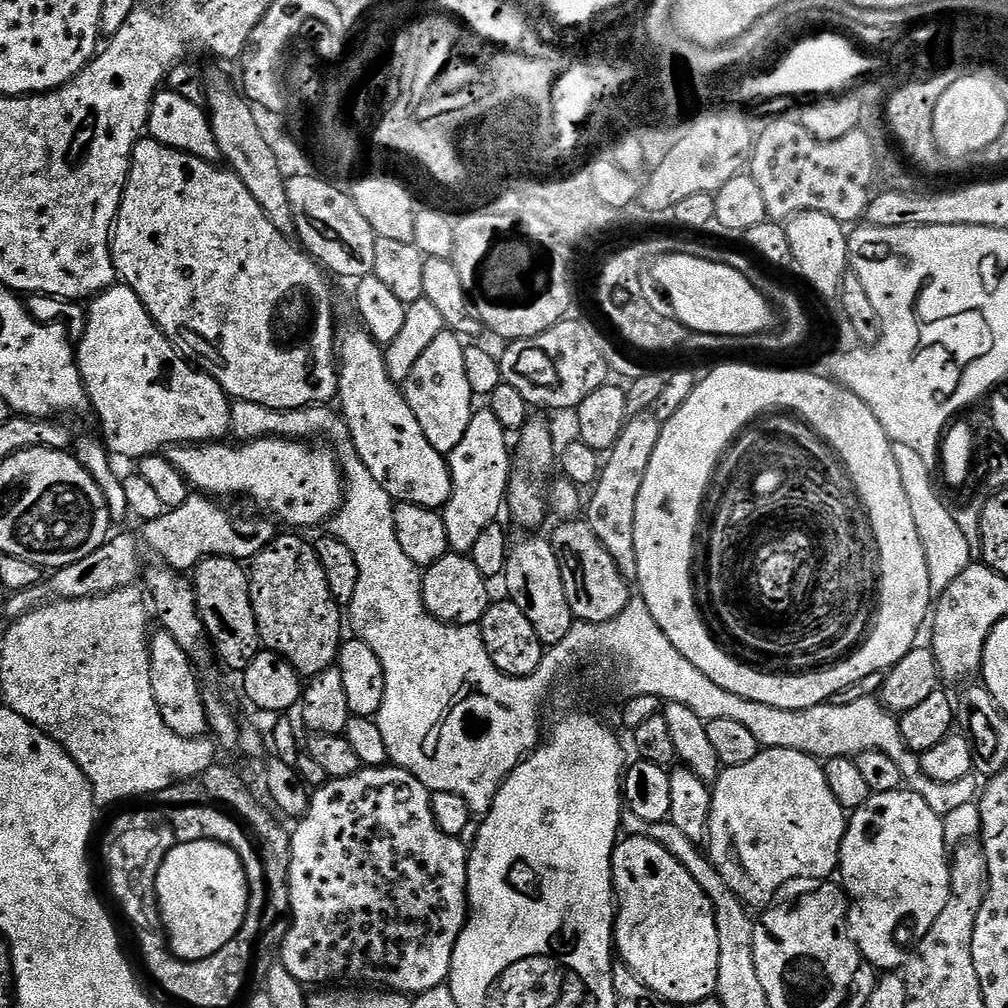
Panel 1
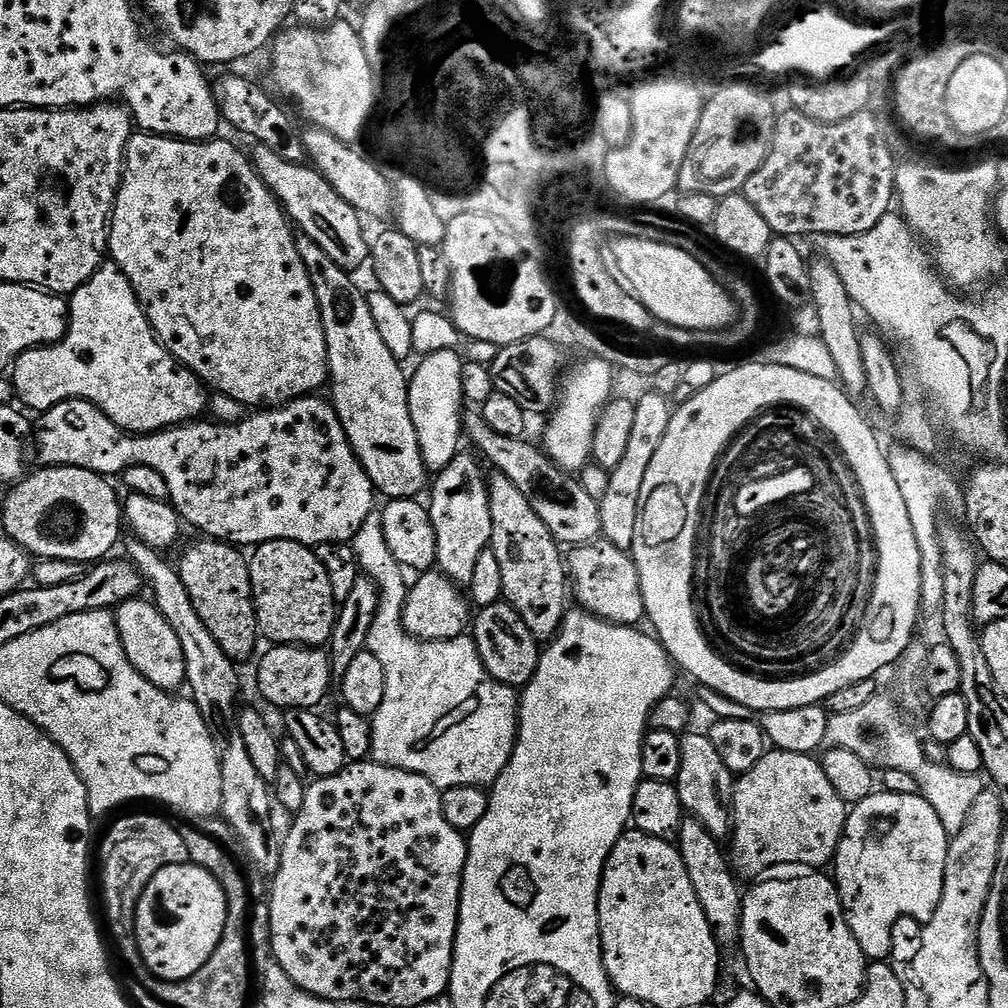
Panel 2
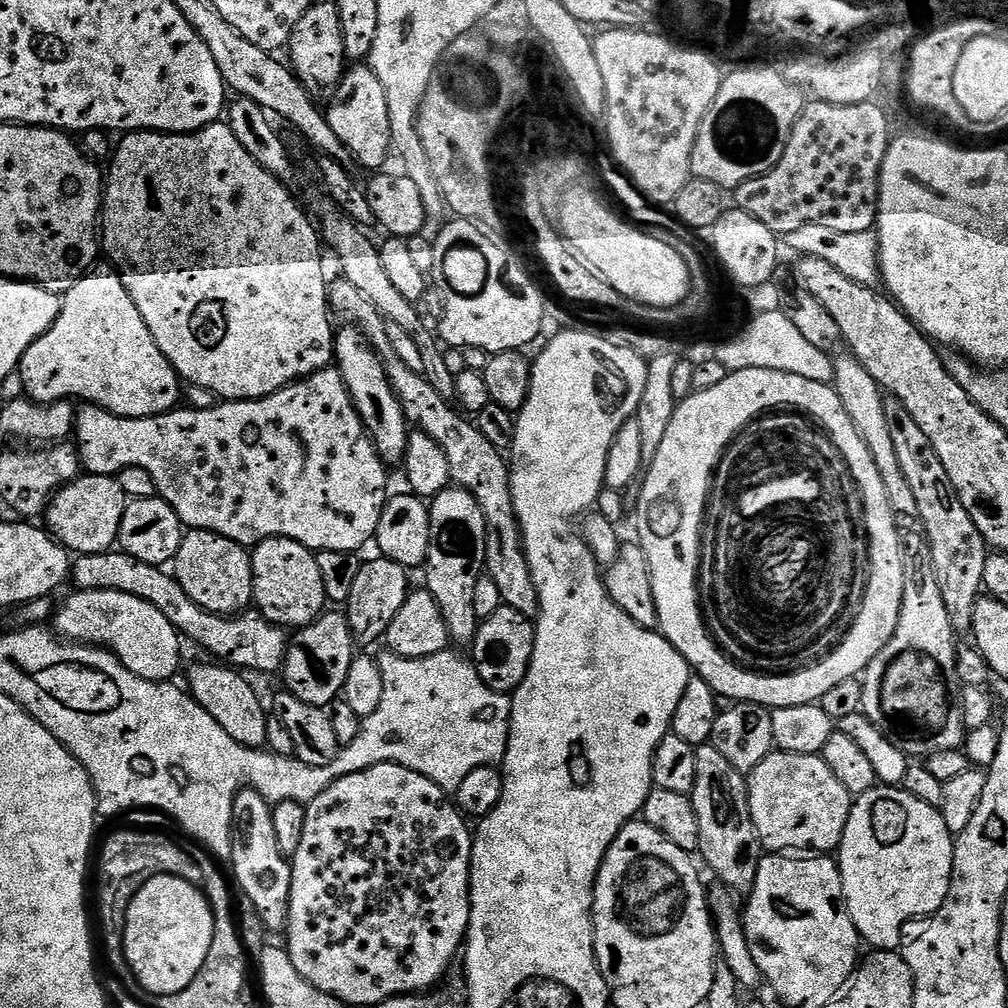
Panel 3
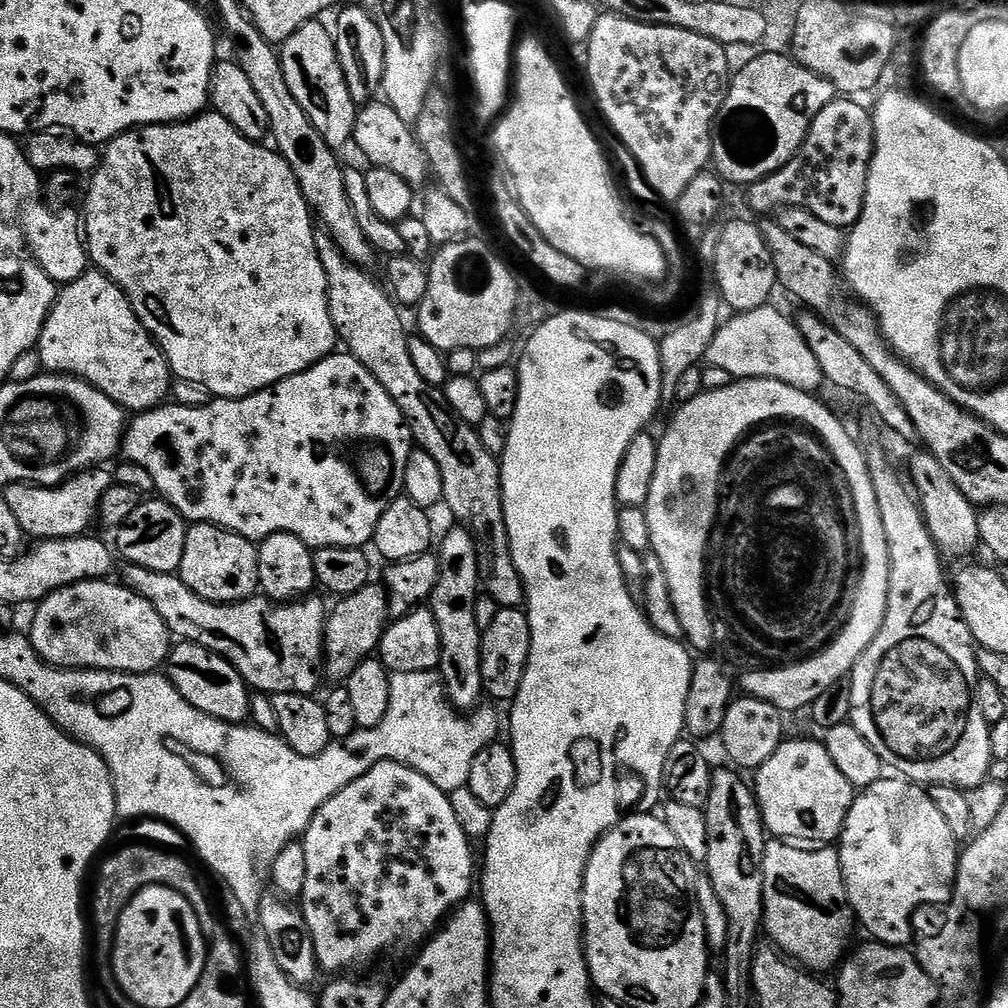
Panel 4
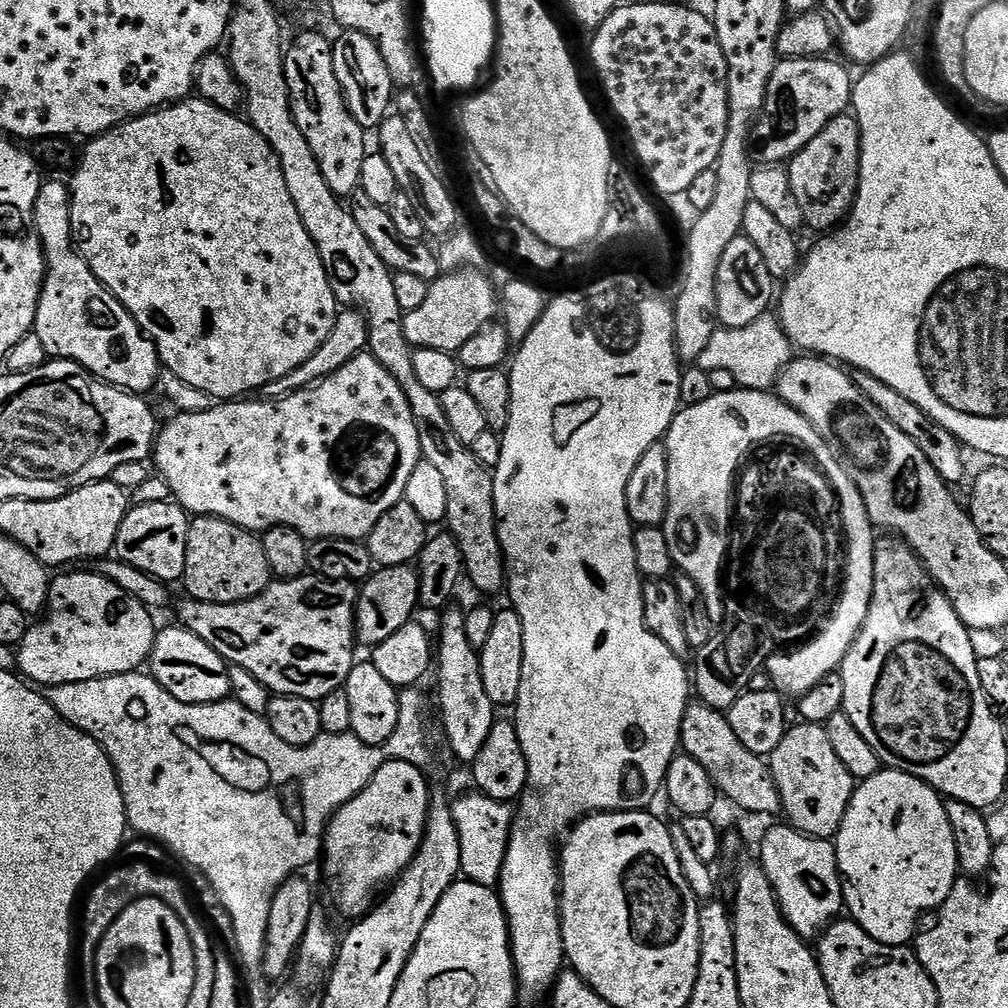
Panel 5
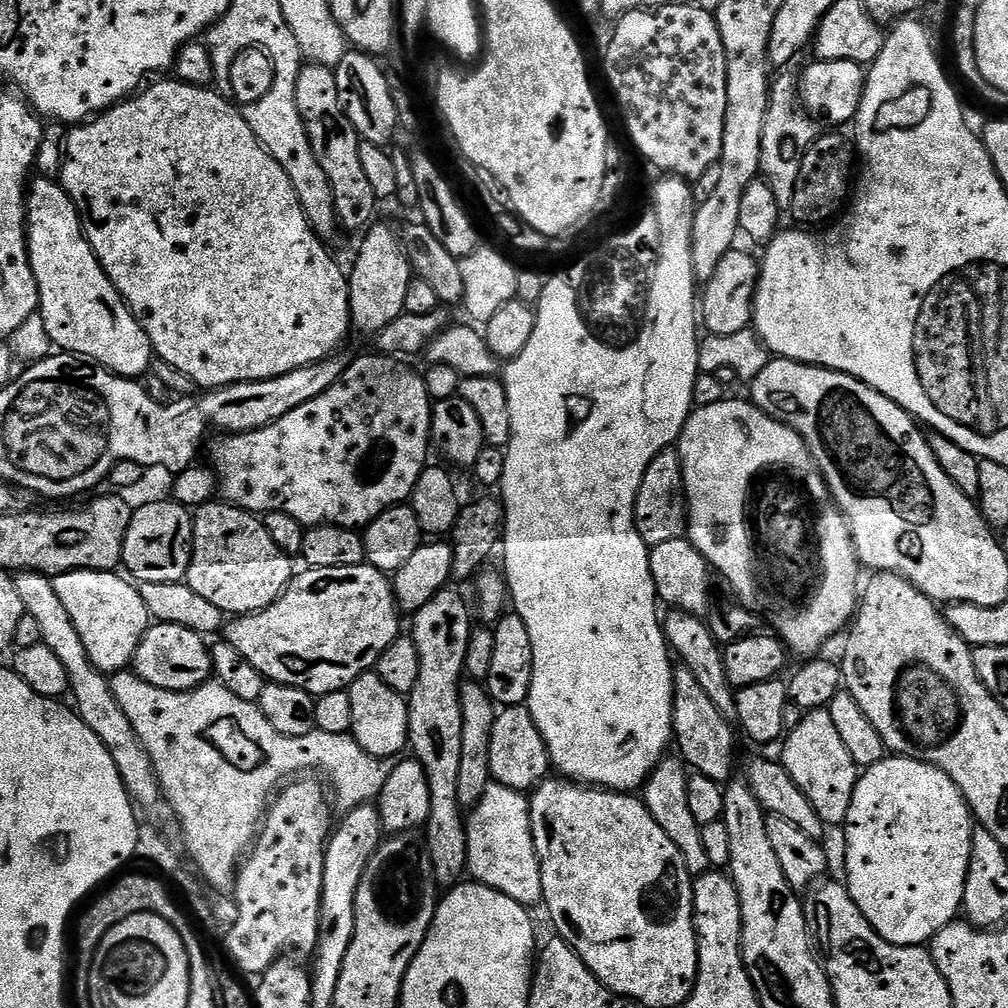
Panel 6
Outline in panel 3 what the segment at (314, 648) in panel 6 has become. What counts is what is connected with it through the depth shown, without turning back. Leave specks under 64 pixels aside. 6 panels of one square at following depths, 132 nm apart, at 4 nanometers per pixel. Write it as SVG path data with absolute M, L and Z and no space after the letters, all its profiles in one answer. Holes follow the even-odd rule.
M109 550L98 554L77 555L72 565L70 580L71 583L76 583L75 587L82 592L110 590L122 594L134 594L134 598L142 598L146 602L150 602L150 606L158 606L158 610L162 610L162 614L166 614L166 618L170 618L170 622L176 627L176 631L180 633L181 637L188 639L189 636L198 647L205 648L212 655L209 657L215 658L234 669L248 669L269 674L279 673L283 669L284 655L288 653L290 643L289 633L285 629L280 628L277 624L270 623L265 616L260 615L255 610L249 610L235 616L219 616L213 612L208 612L188 597L186 590L182 590L182 586L176 580L175 575L168 573L167 576L164 572L167 571L163 567L142 562L138 558L126 554L123 550Z

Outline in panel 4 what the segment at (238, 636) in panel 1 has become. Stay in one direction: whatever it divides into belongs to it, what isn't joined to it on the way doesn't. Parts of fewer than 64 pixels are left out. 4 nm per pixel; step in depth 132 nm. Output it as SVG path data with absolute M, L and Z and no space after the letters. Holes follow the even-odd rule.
M193 523L186 534L186 546L178 569L180 581L198 598L206 598L215 604L237 604L258 592L257 545L236 532L220 528L217 524Z

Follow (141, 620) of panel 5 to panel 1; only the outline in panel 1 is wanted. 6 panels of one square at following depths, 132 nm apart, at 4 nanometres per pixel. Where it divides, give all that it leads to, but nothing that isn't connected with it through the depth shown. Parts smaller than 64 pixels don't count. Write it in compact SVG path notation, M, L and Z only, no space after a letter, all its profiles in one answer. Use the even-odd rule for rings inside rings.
M163 630L151 633L148 645L150 654L150 686L154 690L154 702L158 702L158 714L162 714L162 722L174 734L182 738L195 740L208 732L208 719L204 709L204 692L196 685L196 672L192 659L170 638L170 634Z

